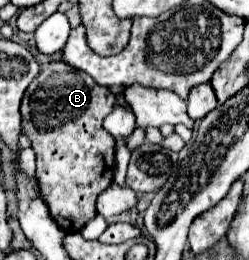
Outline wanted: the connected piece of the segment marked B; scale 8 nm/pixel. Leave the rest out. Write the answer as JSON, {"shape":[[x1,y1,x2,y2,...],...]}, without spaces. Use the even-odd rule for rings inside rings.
{"shape":[[59,59,43,65,41,73,31,81,21,101,23,133,29,137,37,155,37,179,41,197,49,205,51,217,57,221,57,225,61,225,61,229,67,229,67,233,83,229,83,225,97,215,95,199,113,183,115,139,103,129,103,119,113,111,115,101,117,99,109,89,97,85,87,73,69,69,69,65]]}

